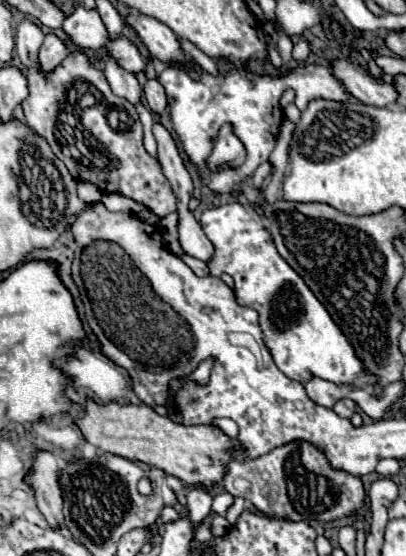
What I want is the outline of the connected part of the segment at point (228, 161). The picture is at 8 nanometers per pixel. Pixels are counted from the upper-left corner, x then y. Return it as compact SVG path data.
M225 123L219 129L219 135L213 139L213 149L205 159L211 171L221 171L225 167L239 167L245 161L245 147L233 133L233 125Z

